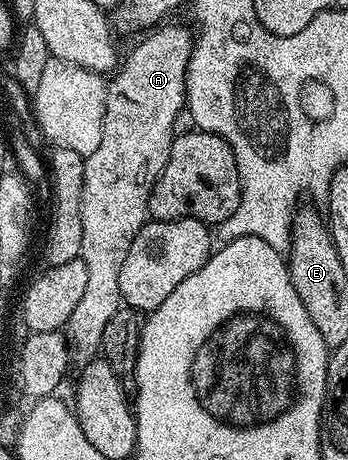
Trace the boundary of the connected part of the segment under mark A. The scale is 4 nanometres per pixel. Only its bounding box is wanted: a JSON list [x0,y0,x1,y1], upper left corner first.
[66,23,193,357]

